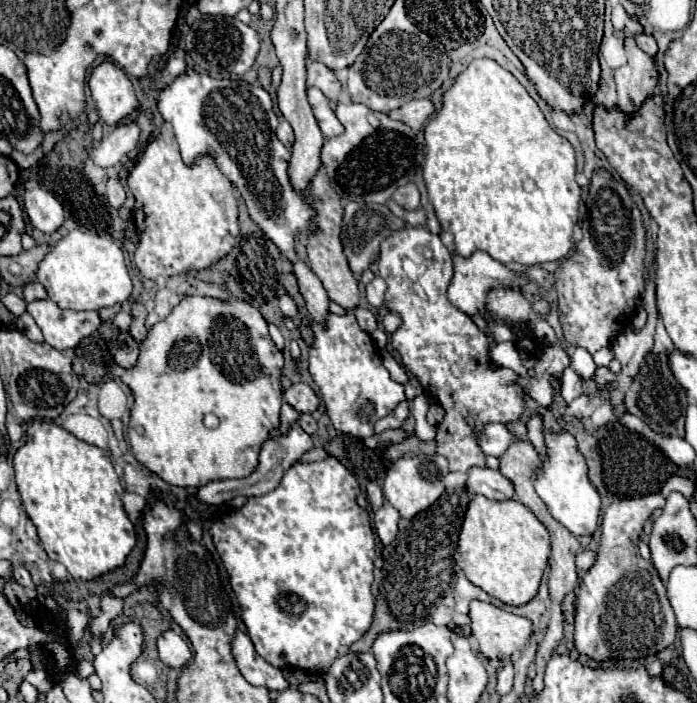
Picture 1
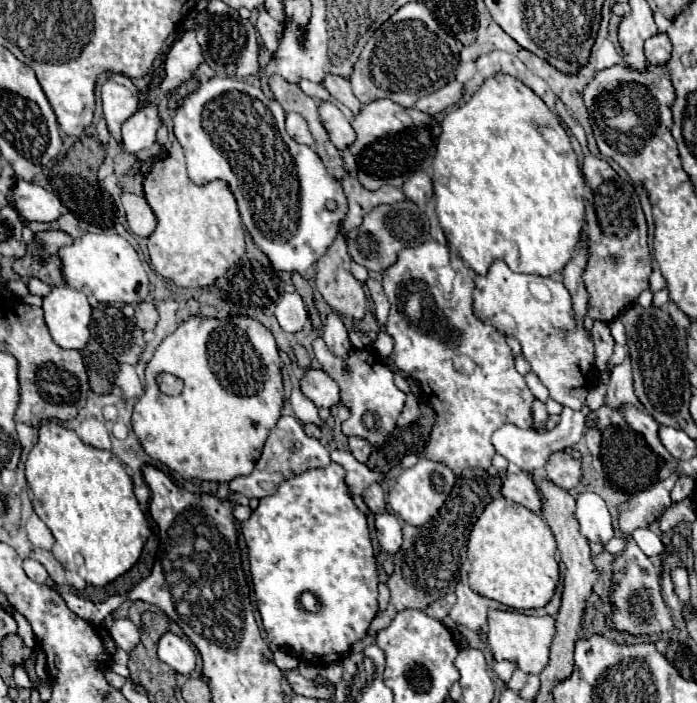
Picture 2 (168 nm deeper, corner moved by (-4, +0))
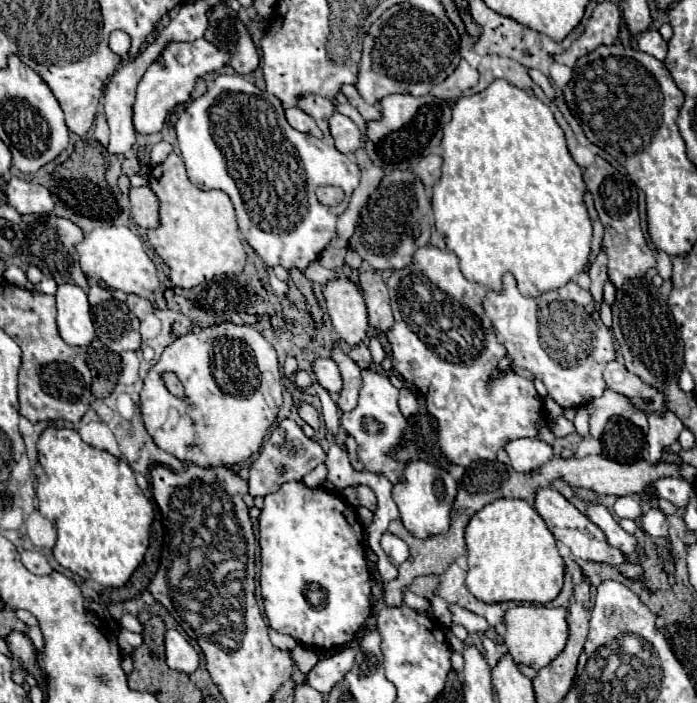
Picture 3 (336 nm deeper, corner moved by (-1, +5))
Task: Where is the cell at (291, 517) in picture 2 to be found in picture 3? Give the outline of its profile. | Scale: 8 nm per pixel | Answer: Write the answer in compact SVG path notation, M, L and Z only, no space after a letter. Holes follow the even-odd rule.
M301 481L283 483L277 493L265 497L265 507L259 515L259 545L261 545L261 595L265 605L265 615L269 625L291 635L295 641L309 649L335 649L353 641L355 633L361 629L371 613L371 577L365 561L363 527L357 521L355 511L337 495L325 489L309 489ZM311 583L325 589L325 605L315 607L307 599L307 589Z

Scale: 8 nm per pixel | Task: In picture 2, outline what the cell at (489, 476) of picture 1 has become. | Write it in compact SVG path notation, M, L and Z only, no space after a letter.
M520 472L520 474L498 474L498 478L502 480L500 494L506 500L516 502L520 506L526 506L528 510L540 514L542 498L538 498L538 488L534 486L534 482L528 478L526 472Z

